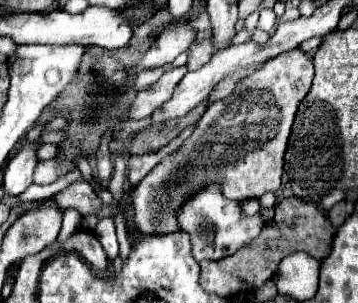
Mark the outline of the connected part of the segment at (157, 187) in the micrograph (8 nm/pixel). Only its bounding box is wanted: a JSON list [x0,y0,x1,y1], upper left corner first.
[134,49,312,235]

